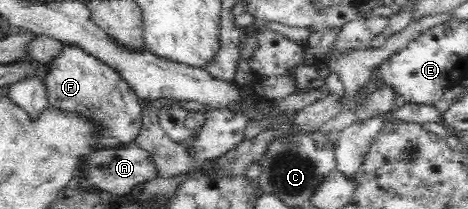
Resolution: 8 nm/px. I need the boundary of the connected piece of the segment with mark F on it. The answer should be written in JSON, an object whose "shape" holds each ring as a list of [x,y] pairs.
{"shape":[[[64,43],[47,65],[43,75],[47,98],[52,106],[62,110],[78,110],[92,120],[102,122],[104,131],[98,133],[98,149],[115,148],[130,143],[140,133],[143,106],[136,92],[110,64],[86,52],[76,44]]]}

